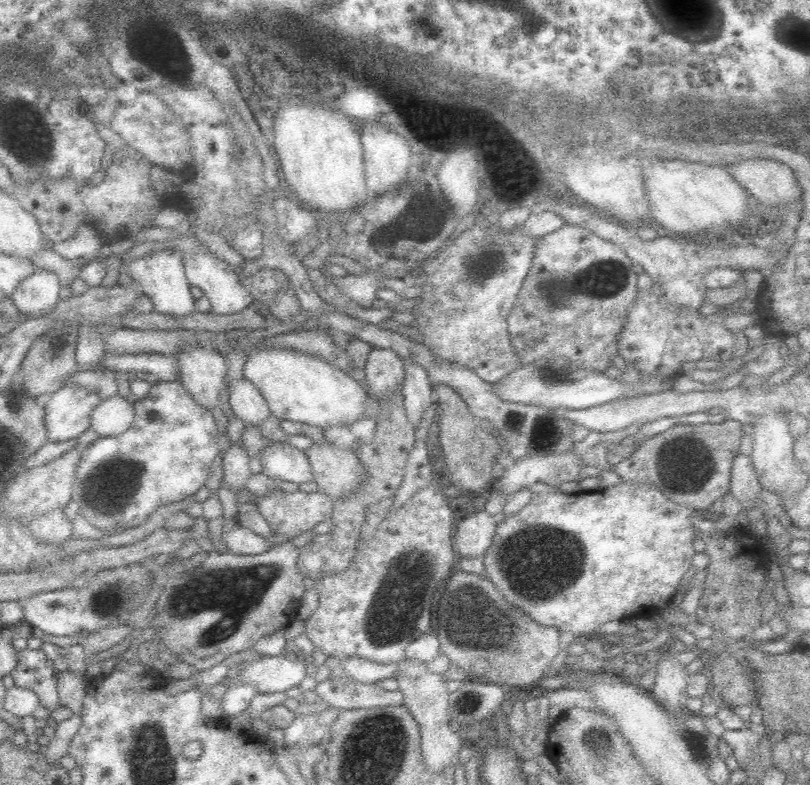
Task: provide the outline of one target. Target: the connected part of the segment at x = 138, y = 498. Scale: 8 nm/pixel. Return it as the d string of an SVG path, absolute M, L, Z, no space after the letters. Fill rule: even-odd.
M168 380L151 383L150 391L142 400L132 402L135 411L134 422L122 434L115 437L97 437L83 448L80 464L76 469L72 498L78 502L77 510L92 526L102 530L114 531L116 526L138 526L148 514L152 514L158 506L188 500L199 488L206 484L210 476L210 467L214 457L221 452L218 449L217 438L220 431L214 421L210 409L198 405L194 397L185 389L181 381ZM122 464L130 464L138 468L136 488L128 496L128 472L122 472Z

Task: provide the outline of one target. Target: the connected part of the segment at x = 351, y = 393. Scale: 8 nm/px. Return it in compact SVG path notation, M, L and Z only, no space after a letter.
M260 346L258 350L254 350L246 356L243 376L252 382L264 396L269 405L269 412L279 420L304 422L323 430L326 426L334 426L334 424L342 424L342 422L350 424L354 420L360 420L367 412L366 400L368 400L369 393L364 390L363 381L350 377L348 373L316 355L304 354L281 346Z

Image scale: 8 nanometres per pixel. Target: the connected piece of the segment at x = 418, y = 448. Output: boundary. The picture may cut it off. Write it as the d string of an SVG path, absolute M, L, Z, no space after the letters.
M420 434L417 440L418 444L414 446L414 450L410 452L408 460L404 466L404 482L400 486L400 490L394 496L394 504L392 508L400 508L404 506L410 496L414 496L418 490L422 490L430 480L432 480L432 466L428 461L428 452L426 450L436 450L426 444L426 437Z

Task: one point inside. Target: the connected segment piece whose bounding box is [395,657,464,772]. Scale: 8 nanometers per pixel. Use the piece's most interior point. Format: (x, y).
(425, 696)

